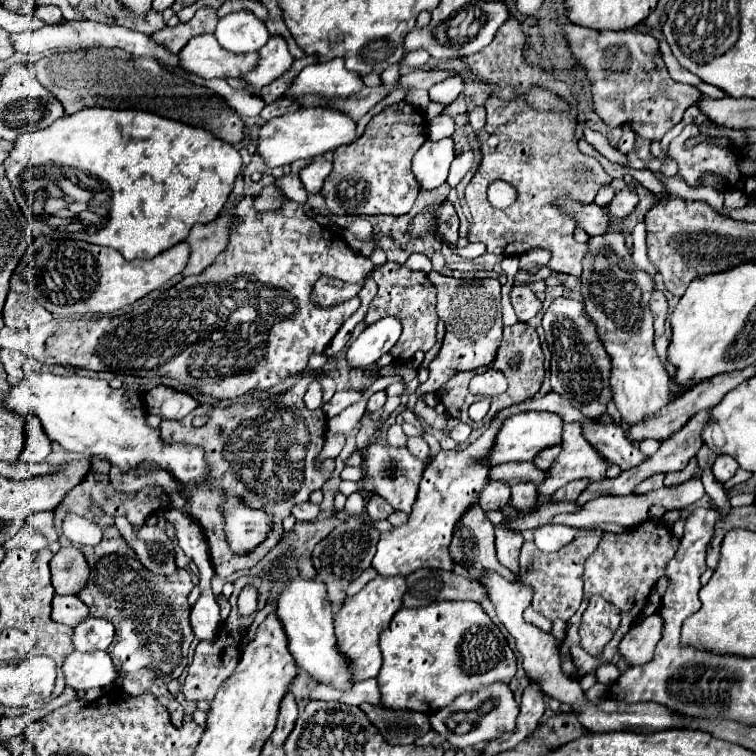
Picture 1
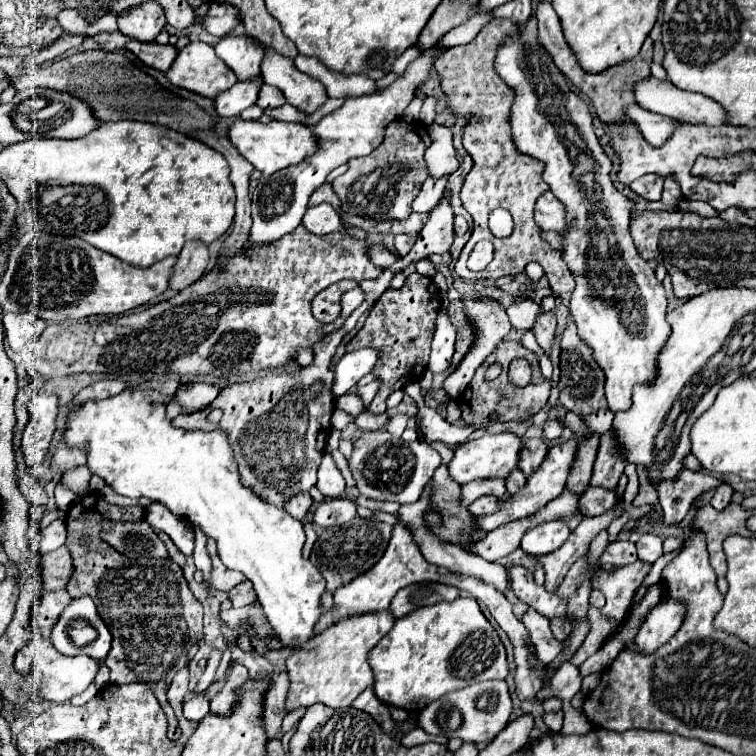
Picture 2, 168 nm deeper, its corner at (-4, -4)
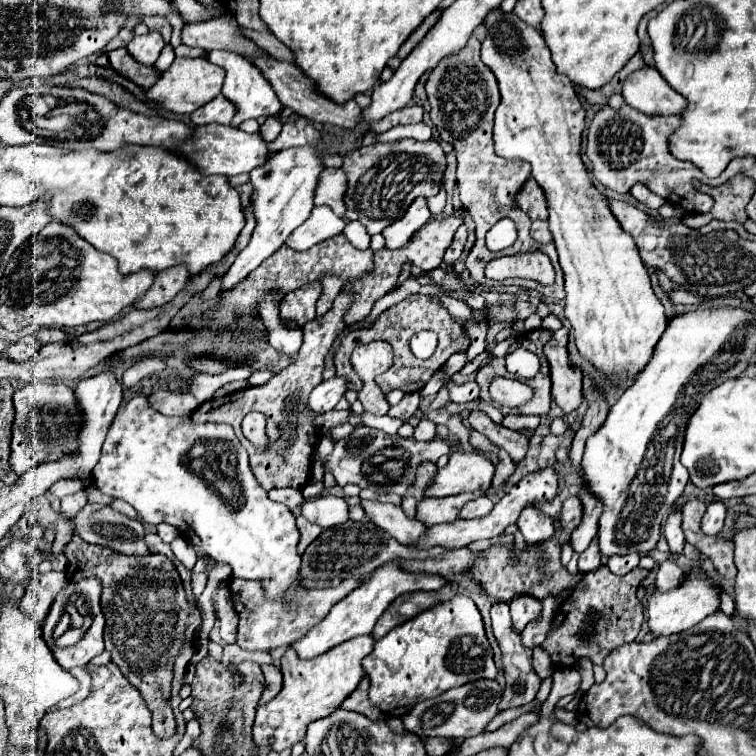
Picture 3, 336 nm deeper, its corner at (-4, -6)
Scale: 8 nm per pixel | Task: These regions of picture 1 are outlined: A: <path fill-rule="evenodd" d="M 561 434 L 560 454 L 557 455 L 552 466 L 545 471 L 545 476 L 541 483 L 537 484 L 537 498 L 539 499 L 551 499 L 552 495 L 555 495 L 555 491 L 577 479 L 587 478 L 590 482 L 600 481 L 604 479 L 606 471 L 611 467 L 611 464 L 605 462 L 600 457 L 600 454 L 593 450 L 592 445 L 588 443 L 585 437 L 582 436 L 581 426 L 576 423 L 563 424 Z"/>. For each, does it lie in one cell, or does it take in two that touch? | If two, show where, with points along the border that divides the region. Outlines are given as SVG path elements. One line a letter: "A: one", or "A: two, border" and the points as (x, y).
A: one

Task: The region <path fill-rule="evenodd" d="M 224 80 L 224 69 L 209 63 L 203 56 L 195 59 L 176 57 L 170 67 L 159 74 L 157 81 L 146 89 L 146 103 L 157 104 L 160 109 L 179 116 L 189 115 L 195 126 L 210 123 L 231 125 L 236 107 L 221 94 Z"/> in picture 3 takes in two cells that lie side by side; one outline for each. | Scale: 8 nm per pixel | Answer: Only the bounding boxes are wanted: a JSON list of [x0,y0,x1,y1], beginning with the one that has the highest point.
[[145,56,224,116],[190,94,236,126]]

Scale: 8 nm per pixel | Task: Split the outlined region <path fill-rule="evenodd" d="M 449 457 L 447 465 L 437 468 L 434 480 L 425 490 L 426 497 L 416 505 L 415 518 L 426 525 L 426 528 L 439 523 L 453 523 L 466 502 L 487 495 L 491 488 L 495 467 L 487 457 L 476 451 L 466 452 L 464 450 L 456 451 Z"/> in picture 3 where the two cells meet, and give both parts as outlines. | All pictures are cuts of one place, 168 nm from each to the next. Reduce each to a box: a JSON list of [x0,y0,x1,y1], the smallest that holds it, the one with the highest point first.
[[426,450,495,498],[415,490,487,528]]

